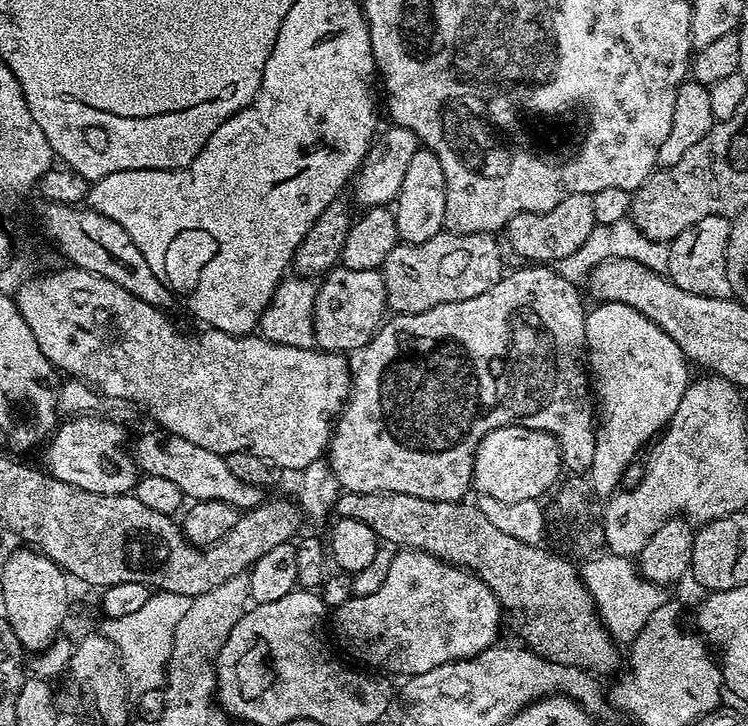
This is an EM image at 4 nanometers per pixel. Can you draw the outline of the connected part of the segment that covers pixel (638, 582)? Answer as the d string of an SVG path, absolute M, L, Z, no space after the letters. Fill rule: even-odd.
M603 555L582 564L584 585L594 598L596 610L600 613L600 619L608 629L609 636L617 642L630 642L647 626L654 610L666 603L665 589L650 580L645 580L639 567L629 557Z

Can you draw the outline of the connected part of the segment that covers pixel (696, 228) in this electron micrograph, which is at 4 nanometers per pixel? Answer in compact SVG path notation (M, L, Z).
M727 216L702 218L702 222L694 222L694 226L682 230L682 234L678 234L678 238L674 238L667 245L669 262L666 275L684 292L721 298L732 296L730 278L726 278L728 221Z

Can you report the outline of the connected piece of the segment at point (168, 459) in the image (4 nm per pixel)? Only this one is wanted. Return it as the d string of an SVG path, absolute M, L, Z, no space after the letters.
M155 431L138 437L136 452L134 448L137 469L144 476L157 476L166 478L166 482L174 482L174 486L178 486L178 490L183 496L192 502L213 500L247 510L259 506L265 501L265 489L250 486L250 482L242 482L242 478L234 478L227 459L221 453L211 452L202 446L194 446L194 442L186 442L186 438L173 432Z

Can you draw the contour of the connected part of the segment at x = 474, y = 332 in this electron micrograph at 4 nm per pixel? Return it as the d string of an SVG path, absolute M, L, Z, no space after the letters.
M529 263L512 273L501 275L499 282L478 298L466 298L458 302L446 302L430 310L396 314L385 319L372 340L359 353L360 369L355 369L351 393L334 424L332 439L326 449L326 463L332 467L336 481L344 492L393 492L414 494L414 498L450 502L463 501L472 488L474 454L482 438L495 428L521 424L523 428L542 430L556 437L563 463L572 474L591 473L596 445L594 400L590 395L590 376L586 371L586 345L584 342L584 318L586 307L580 301L580 288L568 281L555 267Z

